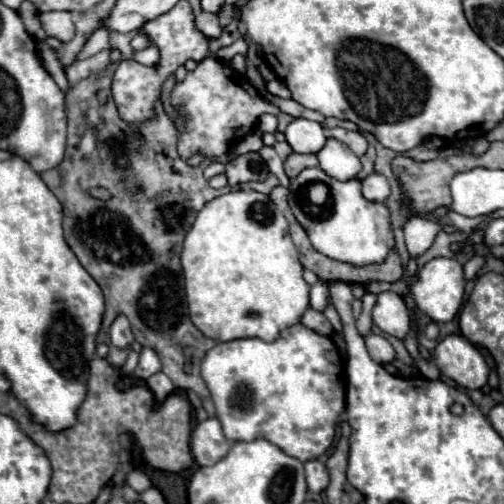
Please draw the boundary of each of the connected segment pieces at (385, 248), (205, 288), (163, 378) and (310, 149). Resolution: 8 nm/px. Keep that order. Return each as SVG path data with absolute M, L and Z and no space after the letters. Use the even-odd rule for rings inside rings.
M319 167L303 169L297 179L291 181L289 187L289 207L301 227L309 233L313 247L337 261L363 267L371 263L383 263L389 251L395 247L395 237L391 229L389 209L385 203L371 203L361 195L361 183L357 179L337 181L323 173ZM323 183L327 187L327 197L321 203L315 203L307 197L311 185Z
M231 191L209 201L189 229L181 265L185 273L185 291L193 325L215 341L233 341L243 337L259 337L275 341L283 327L299 323L309 307L309 285L303 279L303 267L291 243L287 221L271 199L257 191Z
M163 373L151 375L151 377L147 379L147 387L153 391L153 395L155 395L157 401L163 401L167 395L171 395L171 393L175 391L171 379L169 379L167 375L163 375Z
M293 119L285 129L285 141L295 153L319 153L327 143L327 135L315 121Z

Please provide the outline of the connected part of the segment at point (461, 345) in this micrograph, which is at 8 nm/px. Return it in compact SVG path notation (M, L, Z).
M449 335L439 341L431 361L443 375L465 389L481 389L487 383L489 367L483 355L461 335Z

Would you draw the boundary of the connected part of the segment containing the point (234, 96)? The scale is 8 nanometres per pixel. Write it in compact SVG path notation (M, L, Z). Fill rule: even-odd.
M205 57L193 71L187 71L187 77L181 83L175 83L171 91L171 107L185 123L183 129L175 127L177 151L185 161L193 155L203 155L207 159L225 155L229 147L233 147L257 127L257 121L263 113L279 111L259 95L259 91L243 73L233 71L225 61L219 61L215 57ZM179 109L183 109L187 117L183 117Z

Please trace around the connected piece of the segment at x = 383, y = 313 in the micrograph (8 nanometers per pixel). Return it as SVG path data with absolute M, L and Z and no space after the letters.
M379 293L373 307L373 323L393 337L403 339L409 331L409 311L397 293Z

